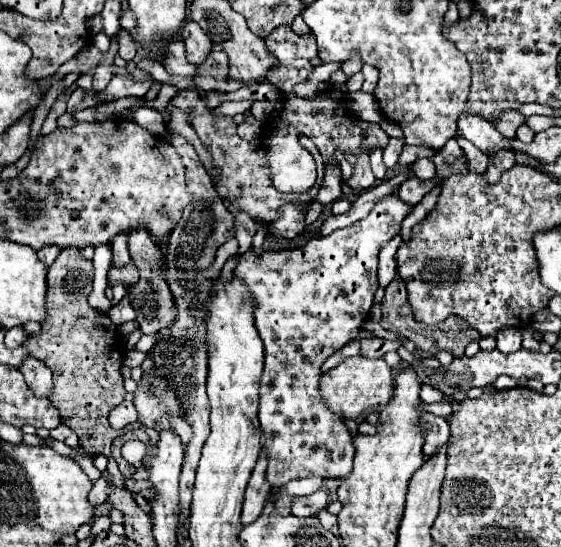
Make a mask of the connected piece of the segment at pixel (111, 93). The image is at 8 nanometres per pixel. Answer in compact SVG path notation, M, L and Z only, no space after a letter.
M115 76L103 92L95 93L94 99L100 105L120 99L121 96L139 96L139 82L133 82L123 76Z

